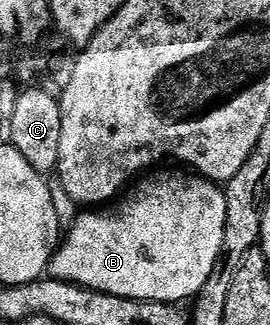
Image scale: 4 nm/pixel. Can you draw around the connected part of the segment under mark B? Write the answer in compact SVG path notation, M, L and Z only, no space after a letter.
M179 168L171 169L175 170L160 169L158 172L151 172L146 176L140 177L134 189L132 189L122 200L116 201L110 208L91 208L86 212L80 213L83 215L72 224L71 231L69 231L68 234L66 231L61 245L56 249L55 254L51 258L51 265L49 267L50 277L60 278L62 282L72 282L73 284L84 286L90 290L105 292L106 294L112 294L113 296L121 296L122 298L128 298L129 300L149 300L150 302L174 302L176 304L183 304L186 303L186 298L187 301L194 299L195 295L201 292L205 280L209 280L209 276L213 272L213 268L219 259L221 244L223 243L223 237L225 236L227 195L209 178L204 178L194 172L184 172Z

